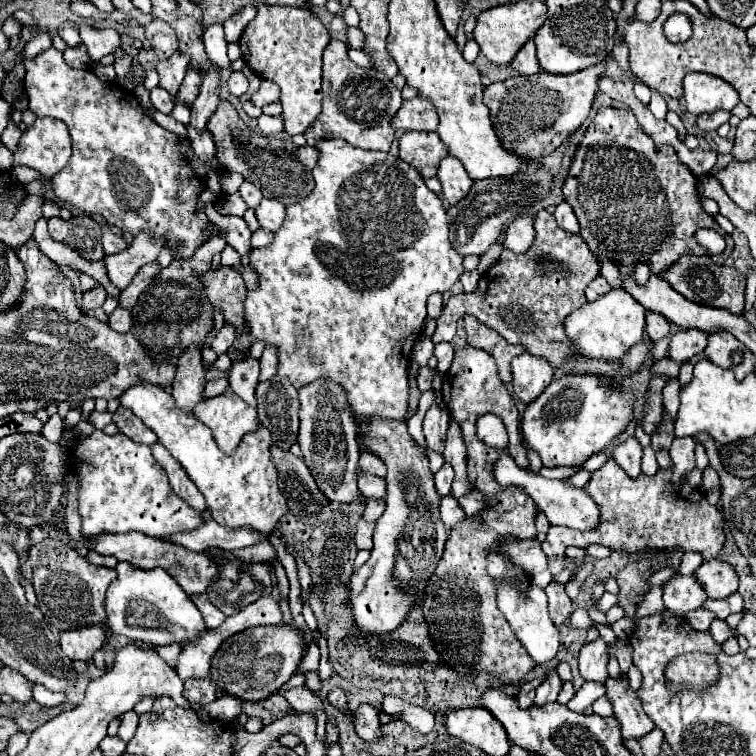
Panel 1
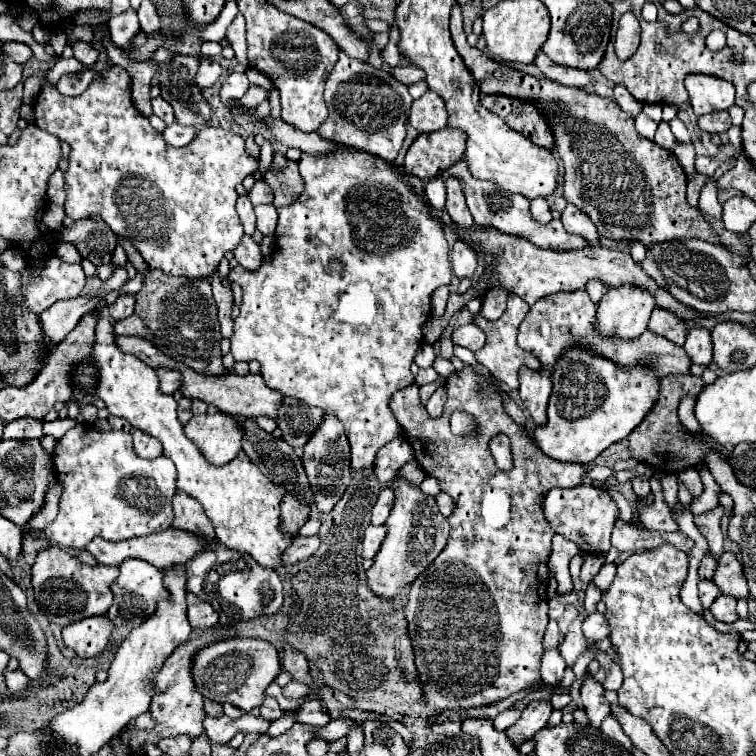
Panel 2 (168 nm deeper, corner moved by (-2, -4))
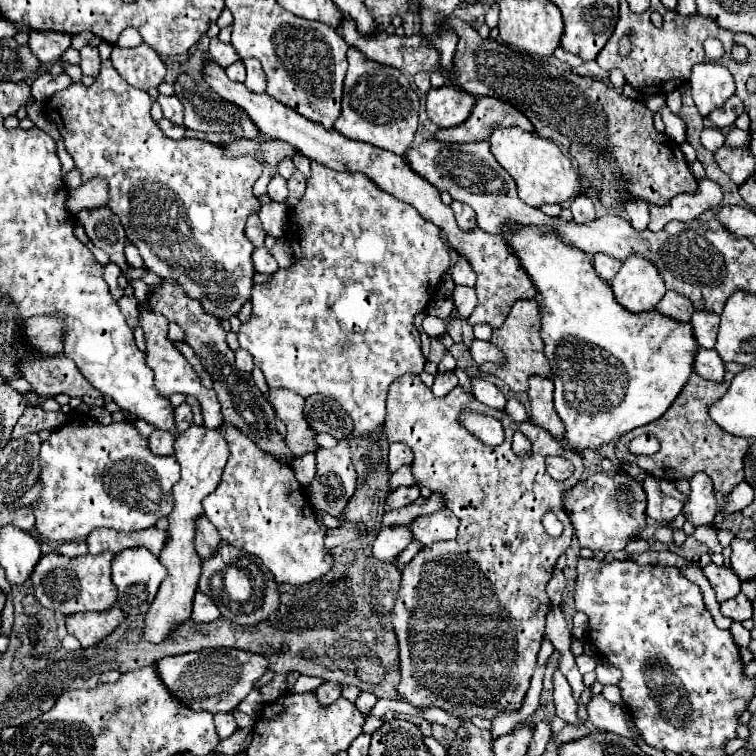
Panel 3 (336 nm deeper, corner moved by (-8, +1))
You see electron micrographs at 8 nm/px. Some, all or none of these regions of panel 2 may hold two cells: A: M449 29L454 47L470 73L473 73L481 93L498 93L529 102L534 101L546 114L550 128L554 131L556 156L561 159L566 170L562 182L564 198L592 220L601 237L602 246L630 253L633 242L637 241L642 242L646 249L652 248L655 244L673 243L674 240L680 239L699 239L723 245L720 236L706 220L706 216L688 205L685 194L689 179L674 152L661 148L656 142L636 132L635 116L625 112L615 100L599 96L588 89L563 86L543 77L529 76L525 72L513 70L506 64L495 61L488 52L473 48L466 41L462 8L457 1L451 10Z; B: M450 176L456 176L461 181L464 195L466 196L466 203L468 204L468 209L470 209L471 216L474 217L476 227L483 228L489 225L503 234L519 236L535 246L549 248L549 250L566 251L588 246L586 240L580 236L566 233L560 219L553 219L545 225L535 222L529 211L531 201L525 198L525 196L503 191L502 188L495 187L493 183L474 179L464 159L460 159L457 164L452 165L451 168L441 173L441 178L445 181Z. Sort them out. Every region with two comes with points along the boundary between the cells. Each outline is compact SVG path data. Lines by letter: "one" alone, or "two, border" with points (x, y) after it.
A: one
B: one

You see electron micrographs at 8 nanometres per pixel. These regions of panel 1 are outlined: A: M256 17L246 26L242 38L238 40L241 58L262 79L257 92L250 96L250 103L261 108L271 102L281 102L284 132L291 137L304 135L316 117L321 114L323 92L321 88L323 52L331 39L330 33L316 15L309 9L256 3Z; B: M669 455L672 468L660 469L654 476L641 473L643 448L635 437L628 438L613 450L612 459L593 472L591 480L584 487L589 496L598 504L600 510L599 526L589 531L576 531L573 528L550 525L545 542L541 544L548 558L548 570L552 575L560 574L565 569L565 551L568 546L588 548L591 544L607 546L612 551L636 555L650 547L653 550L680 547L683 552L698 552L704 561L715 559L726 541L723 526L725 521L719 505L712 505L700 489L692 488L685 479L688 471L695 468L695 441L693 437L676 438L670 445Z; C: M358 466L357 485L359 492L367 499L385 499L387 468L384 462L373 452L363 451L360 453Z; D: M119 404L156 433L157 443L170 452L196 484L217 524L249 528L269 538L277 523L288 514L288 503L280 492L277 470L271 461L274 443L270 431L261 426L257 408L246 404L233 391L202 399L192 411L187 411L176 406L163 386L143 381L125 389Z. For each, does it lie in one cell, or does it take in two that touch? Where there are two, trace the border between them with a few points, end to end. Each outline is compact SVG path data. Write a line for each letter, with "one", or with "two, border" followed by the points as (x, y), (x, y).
A: two, border (262, 79), (270, 79), (279, 88), (279, 100)
B: two, border (612, 459), (634, 478), (641, 473)
C: two, border (359, 469), (362, 468), (384, 478)
D: two, border (192, 411), (209, 429), (217, 446), (228, 454), (236, 449), (246, 433), (260, 426)

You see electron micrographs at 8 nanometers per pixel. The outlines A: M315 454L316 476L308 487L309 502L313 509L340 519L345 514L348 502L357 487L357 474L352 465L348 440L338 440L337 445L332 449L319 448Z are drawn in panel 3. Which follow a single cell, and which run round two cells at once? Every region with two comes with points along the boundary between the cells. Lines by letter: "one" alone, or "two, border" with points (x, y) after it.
A: one

